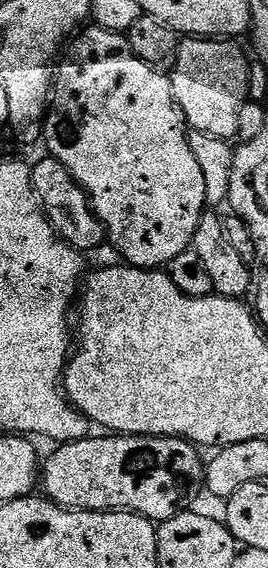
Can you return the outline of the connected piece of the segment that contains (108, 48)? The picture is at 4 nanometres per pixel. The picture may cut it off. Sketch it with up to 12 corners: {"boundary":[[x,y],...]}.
{"boundary":[[89,26],[43,144],[135,268],[207,211],[173,81]]}

